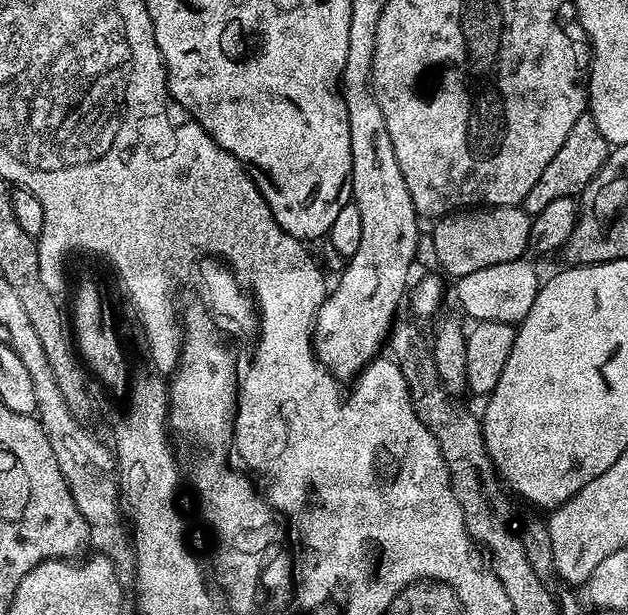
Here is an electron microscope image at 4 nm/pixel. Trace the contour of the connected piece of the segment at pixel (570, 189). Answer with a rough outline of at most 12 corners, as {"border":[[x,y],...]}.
{"border":[[589,112],[568,131],[521,207],[577,198],[604,167],[611,142]]}

